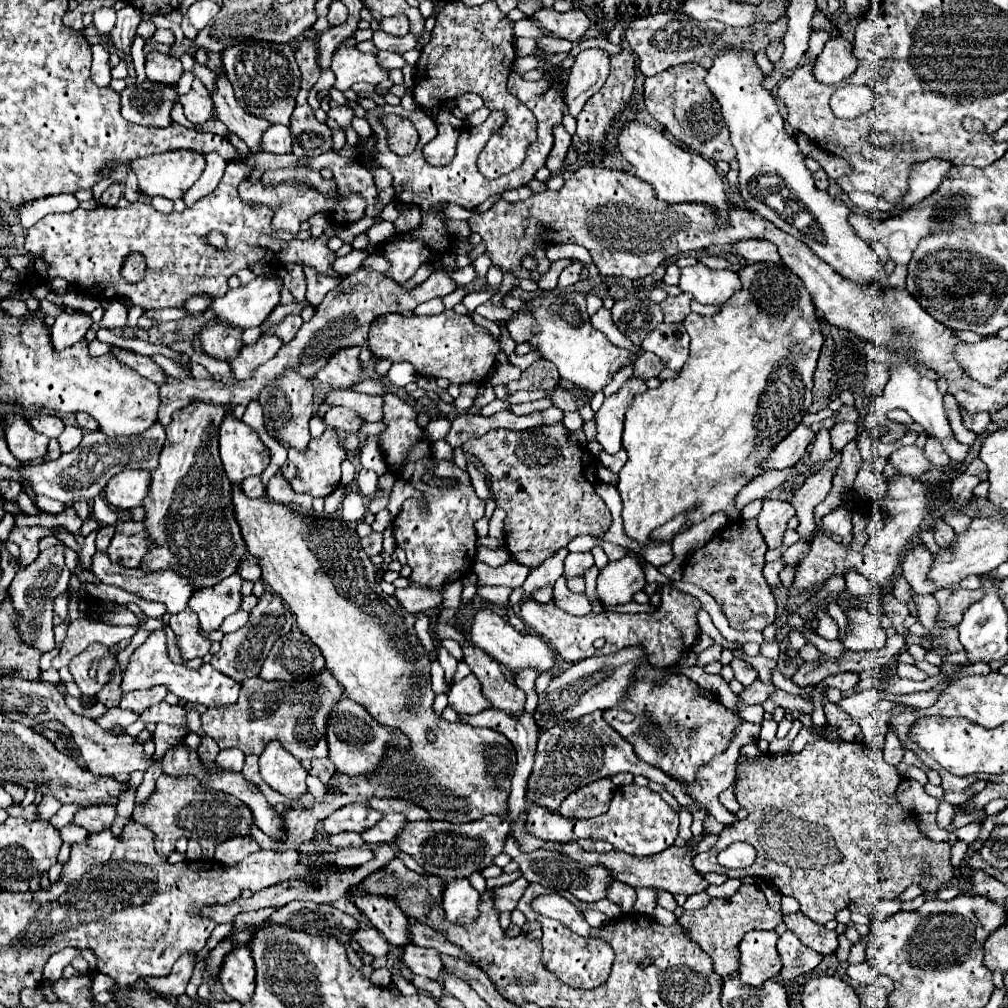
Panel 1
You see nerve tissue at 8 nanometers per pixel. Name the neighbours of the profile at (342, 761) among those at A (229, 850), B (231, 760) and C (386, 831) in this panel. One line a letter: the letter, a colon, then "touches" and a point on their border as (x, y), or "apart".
A: apart
B: apart
C: apart

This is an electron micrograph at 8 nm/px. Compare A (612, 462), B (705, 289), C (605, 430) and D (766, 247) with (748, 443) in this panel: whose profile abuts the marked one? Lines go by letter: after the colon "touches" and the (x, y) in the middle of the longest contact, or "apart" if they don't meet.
A: touches (625, 461)
B: touches (738, 290)
C: touches (624, 416)
D: touches (764, 261)

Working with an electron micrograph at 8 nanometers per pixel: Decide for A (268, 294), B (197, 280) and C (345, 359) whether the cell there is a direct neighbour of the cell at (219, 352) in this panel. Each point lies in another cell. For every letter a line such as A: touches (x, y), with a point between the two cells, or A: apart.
A: touches (228, 323)
B: apart
C: apart

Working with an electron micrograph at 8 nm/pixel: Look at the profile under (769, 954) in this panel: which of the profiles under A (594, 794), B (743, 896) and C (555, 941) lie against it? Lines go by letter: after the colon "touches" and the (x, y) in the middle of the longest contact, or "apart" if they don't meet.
A: apart
B: touches (749, 931)
C: apart

